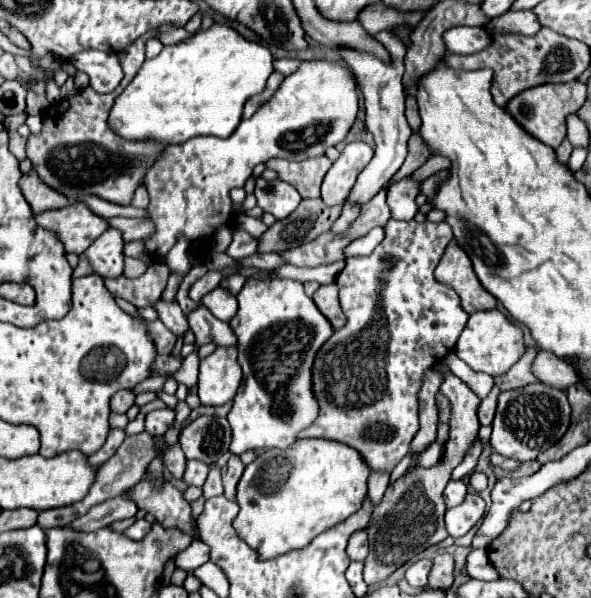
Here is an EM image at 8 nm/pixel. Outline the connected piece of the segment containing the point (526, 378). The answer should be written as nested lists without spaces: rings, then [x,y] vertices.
[[[527,347],[525,355],[505,375],[495,377],[495,385],[501,391],[509,391],[509,389],[519,389],[519,387],[531,385],[531,383],[541,383],[531,371],[535,357],[537,357],[537,347]]]

